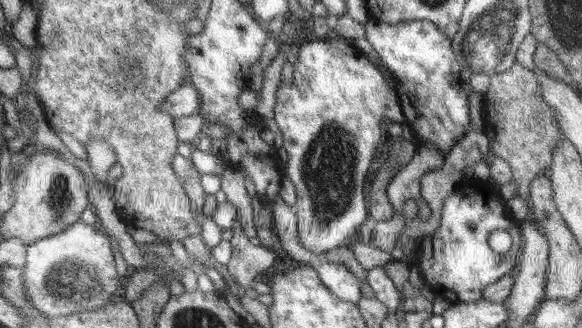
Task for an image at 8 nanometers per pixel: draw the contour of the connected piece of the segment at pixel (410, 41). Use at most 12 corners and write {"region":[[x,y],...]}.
{"region":[[368,21],[416,147],[448,157],[468,87],[428,21]]}

